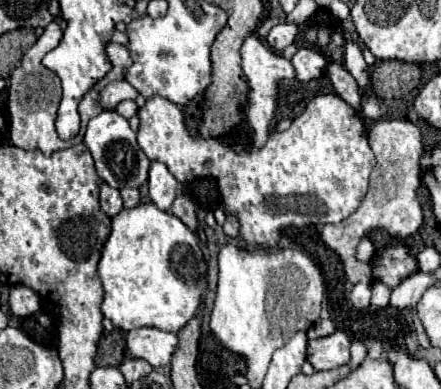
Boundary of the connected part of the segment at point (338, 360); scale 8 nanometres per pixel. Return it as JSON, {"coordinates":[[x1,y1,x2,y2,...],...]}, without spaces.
{"coordinates":[[337,330,331,336,323,336,307,342,307,360,315,370,331,370,349,364,351,338]]}

